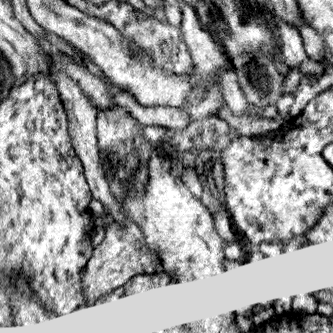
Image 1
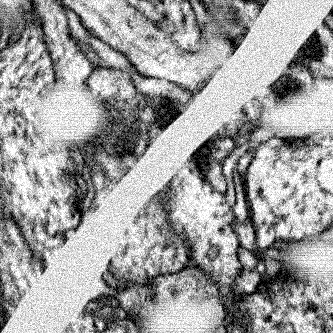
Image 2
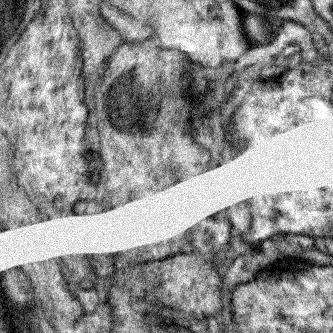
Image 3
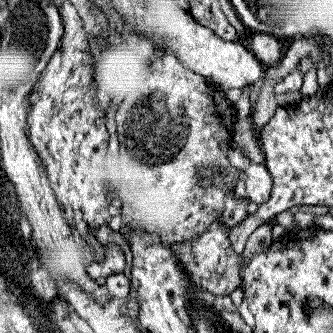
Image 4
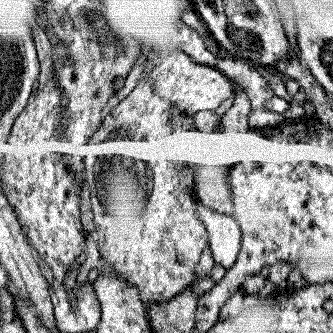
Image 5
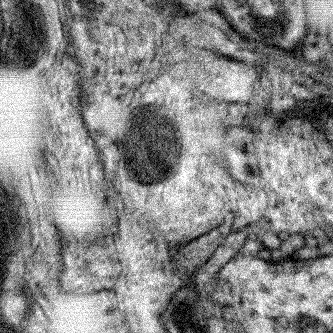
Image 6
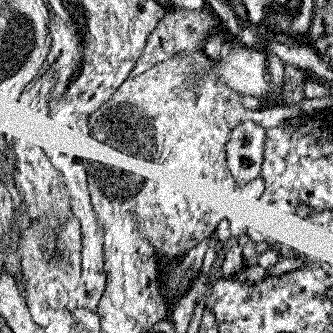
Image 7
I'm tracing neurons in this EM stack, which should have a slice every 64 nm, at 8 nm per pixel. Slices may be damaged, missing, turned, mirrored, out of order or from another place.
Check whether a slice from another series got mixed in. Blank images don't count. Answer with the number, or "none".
none

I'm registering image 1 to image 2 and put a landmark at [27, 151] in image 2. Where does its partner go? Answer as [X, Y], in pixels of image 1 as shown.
[51, 191]

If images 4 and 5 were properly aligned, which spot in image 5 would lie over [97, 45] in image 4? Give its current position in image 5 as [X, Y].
[67, 86]

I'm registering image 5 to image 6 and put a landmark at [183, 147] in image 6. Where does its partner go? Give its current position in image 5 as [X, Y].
[160, 185]

